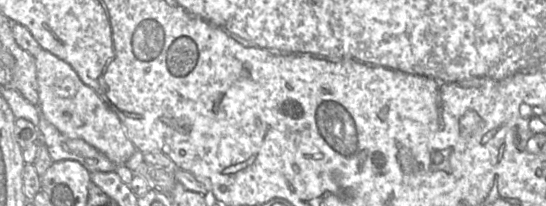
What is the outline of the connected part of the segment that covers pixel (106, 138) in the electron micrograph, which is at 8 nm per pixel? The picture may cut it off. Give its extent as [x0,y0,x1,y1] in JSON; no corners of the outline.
[35,49,137,186]

